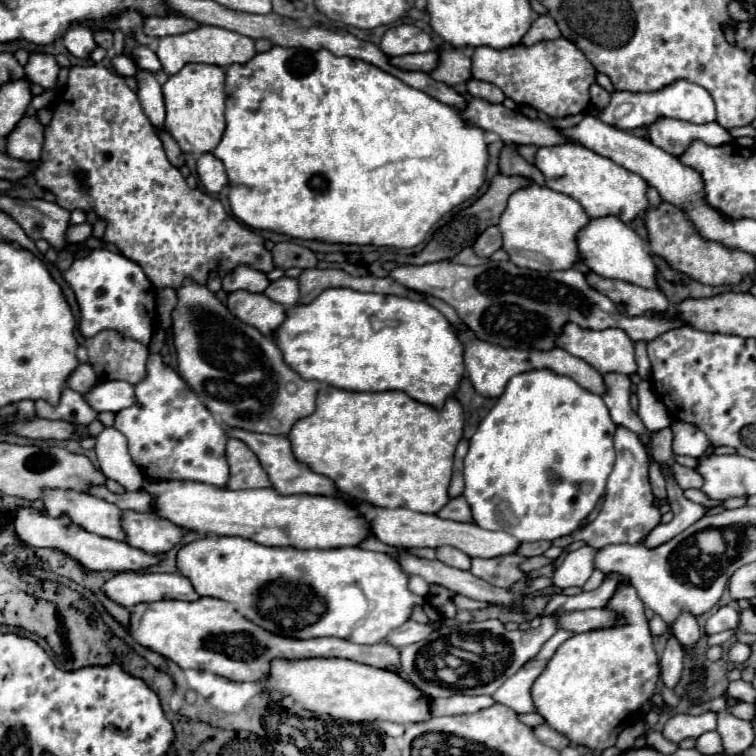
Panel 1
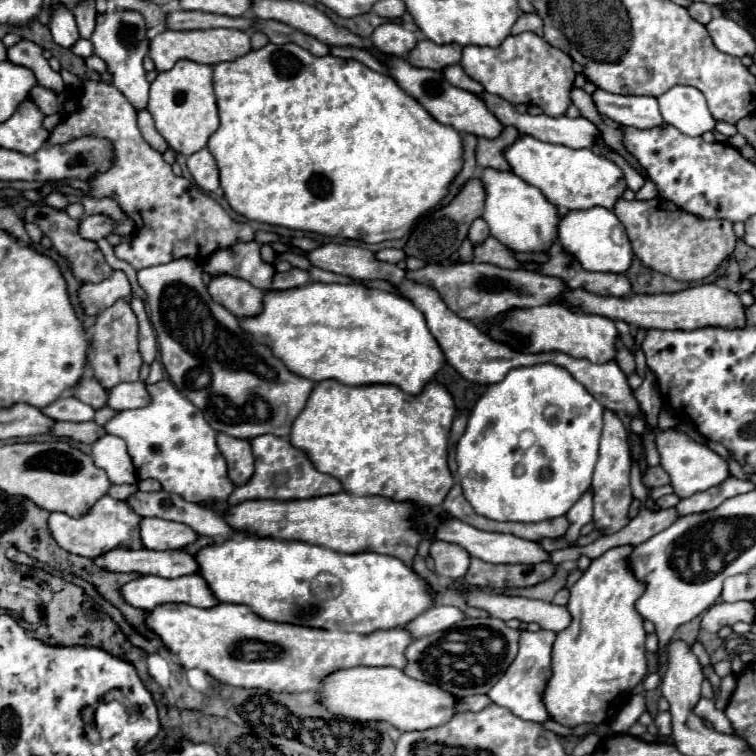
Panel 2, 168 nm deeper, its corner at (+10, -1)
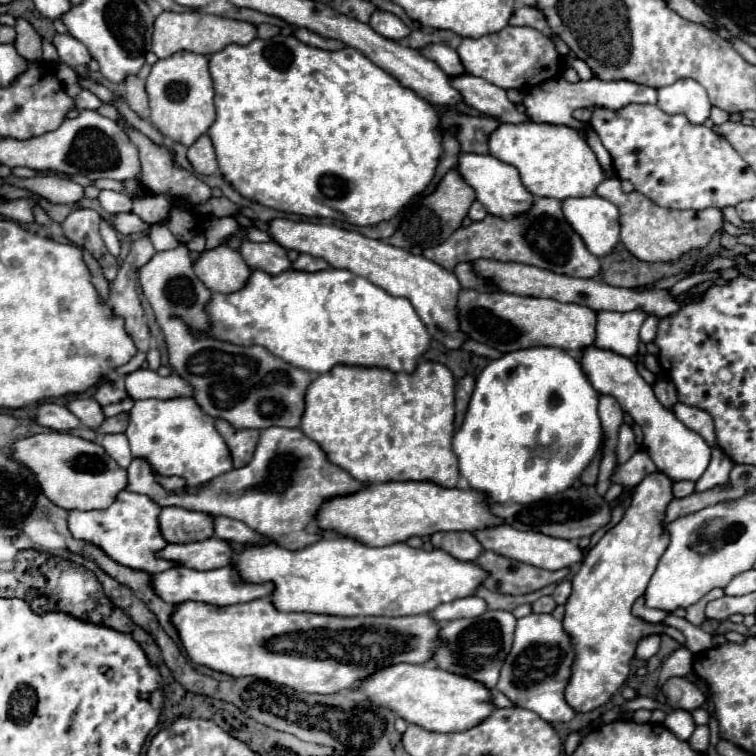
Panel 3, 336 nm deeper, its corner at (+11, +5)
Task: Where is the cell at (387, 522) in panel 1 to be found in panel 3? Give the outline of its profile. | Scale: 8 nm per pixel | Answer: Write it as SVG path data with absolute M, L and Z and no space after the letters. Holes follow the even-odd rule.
M508 524L478 530L478 532L474 532L474 536L484 546L484 550L492 550L492 552L496 552L500 556L506 556L506 558L516 558L518 562L528 562L530 566L544 568L544 570L574 568L584 560L584 550L574 540L552 538L552 536L546 536L546 534L536 534L532 530L524 532L524 530L516 530Z

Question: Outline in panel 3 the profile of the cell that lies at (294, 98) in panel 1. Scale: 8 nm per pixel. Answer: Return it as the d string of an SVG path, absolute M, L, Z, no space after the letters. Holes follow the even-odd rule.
M274 36L268 40L252 40L248 46L228 44L224 50L210 56L210 76L214 80L214 104L216 104L216 122L210 126L208 136L216 146L220 174L244 196L264 206L300 214L308 218L332 218L338 222L348 222L356 226L374 226L378 222L394 218L416 194L424 192L430 184L434 170L438 166L438 158L442 154L440 132L436 130L436 110L422 100L416 92L402 86L394 76L386 70L378 68L364 54L354 48L342 48L336 52L320 50L302 44L294 36Z

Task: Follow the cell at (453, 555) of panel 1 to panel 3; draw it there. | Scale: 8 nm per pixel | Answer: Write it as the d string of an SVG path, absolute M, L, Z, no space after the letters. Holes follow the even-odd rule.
M436 532L432 546L450 552L458 560L476 560L482 554L480 542L470 532Z

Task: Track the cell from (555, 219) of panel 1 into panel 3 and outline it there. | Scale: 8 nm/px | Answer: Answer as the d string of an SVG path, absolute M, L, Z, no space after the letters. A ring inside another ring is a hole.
M460 154L458 156L458 168L460 176L464 178L464 182L468 186L474 188L476 198L484 204L484 208L500 218L514 218L516 214L522 214L524 210L528 210L528 206L532 206L534 196L522 186L518 170L510 164L500 162L498 158L490 156L490 154Z

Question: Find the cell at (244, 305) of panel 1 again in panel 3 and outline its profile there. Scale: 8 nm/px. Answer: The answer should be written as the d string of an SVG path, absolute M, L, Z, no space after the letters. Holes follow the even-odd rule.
M216 246L212 250L200 252L198 260L194 262L194 274L208 290L228 294L240 290L246 284L250 268L238 250Z

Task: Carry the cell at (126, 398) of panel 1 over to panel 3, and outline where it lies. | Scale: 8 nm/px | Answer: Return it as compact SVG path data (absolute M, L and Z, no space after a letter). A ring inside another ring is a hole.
M136 370L126 376L126 390L132 400L144 398L192 398L194 388L178 374L160 376L152 370Z

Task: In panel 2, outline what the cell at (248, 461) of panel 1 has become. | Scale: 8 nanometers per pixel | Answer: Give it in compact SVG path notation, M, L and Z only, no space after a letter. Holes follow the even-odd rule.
M217 434L217 446L227 460L229 480L235 486L243 486L253 476L253 454L251 444L247 440L237 440L233 436Z

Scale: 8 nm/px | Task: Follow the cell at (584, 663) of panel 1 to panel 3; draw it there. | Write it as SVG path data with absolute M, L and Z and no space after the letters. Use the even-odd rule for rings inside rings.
M664 472L648 474L632 492L632 500L622 516L622 520L610 528L594 548L586 552L586 558L580 570L572 578L572 594L566 602L564 614L564 630L572 636L572 644L576 646L576 662L572 666L572 678L568 682L566 700L578 712L590 712L610 700L610 696L620 690L630 674L630 660L634 658L636 644L646 634L662 634L664 626L646 624L632 614L632 604L640 598L658 566L660 556L668 548L668 532L666 532L666 508L672 502L672 480Z

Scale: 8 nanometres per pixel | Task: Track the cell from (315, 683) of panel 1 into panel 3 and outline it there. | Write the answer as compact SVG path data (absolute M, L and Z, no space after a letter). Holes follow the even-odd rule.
M433 660L424 664L396 664L378 670L372 678L362 682L360 692L368 694L376 706L388 706L406 722L434 732L470 730L496 710L492 704L492 690L488 686L472 678L441 670Z

